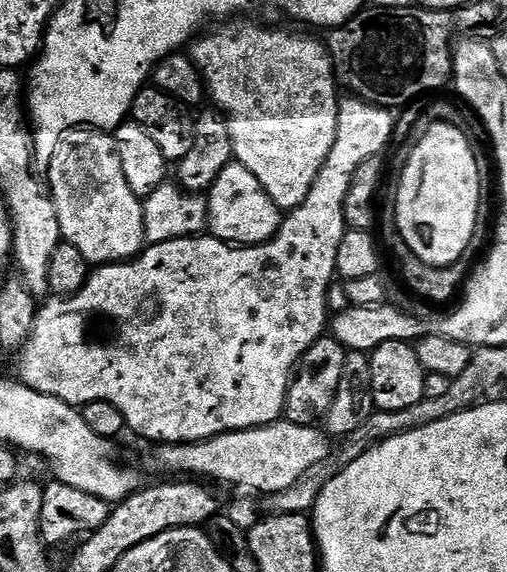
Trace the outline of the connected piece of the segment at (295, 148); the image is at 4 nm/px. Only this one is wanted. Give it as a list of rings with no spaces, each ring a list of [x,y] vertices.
[[[227,27],[224,31],[215,31],[212,35],[206,35],[204,34],[194,44],[194,47],[196,47],[195,51],[193,50],[193,58],[200,75],[203,76],[210,98],[212,95],[219,102],[217,104],[218,110],[222,112],[227,120],[234,162],[241,164],[245,169],[249,169],[249,173],[253,173],[253,177],[257,177],[257,181],[261,181],[265,193],[269,193],[271,200],[284,212],[290,213],[309,197],[309,189],[313,185],[317,173],[325,165],[325,157],[329,157],[329,149],[333,149],[333,141],[337,133],[340,100],[338,98],[335,99],[337,80],[335,78],[335,69],[331,66],[331,56],[328,48],[324,44],[323,48],[317,40],[310,39],[307,35],[290,35],[287,31],[270,31],[267,27]]]

